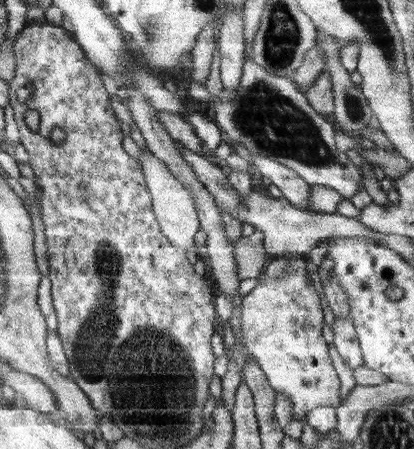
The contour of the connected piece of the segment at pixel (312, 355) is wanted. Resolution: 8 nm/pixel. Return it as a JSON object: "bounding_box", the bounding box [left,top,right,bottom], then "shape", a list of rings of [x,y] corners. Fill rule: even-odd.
{"bounding_box":[232,253,342,423],"shape":[[[286,253],[284,259],[289,264],[286,272],[283,273],[279,278],[265,278],[256,285],[248,294],[243,297],[243,304],[241,309],[242,318],[242,331],[243,336],[241,341],[236,341],[235,348],[232,350],[232,359],[237,361],[237,364],[241,367],[241,374],[243,375],[243,369],[245,368],[245,363],[252,359],[259,363],[259,366],[265,371],[268,376],[270,385],[274,388],[276,393],[283,393],[288,395],[294,403],[293,417],[296,419],[303,419],[304,423],[307,422],[308,415],[310,411],[318,407],[336,407],[338,408],[342,404],[341,399],[341,379],[337,372],[337,368],[333,364],[332,357],[330,356],[330,346],[326,339],[322,338],[322,327],[324,327],[324,311],[322,311],[322,303],[320,303],[320,297],[314,289],[314,283],[308,278],[308,272],[306,272],[306,257],[304,255],[299,255],[299,253]]]}

